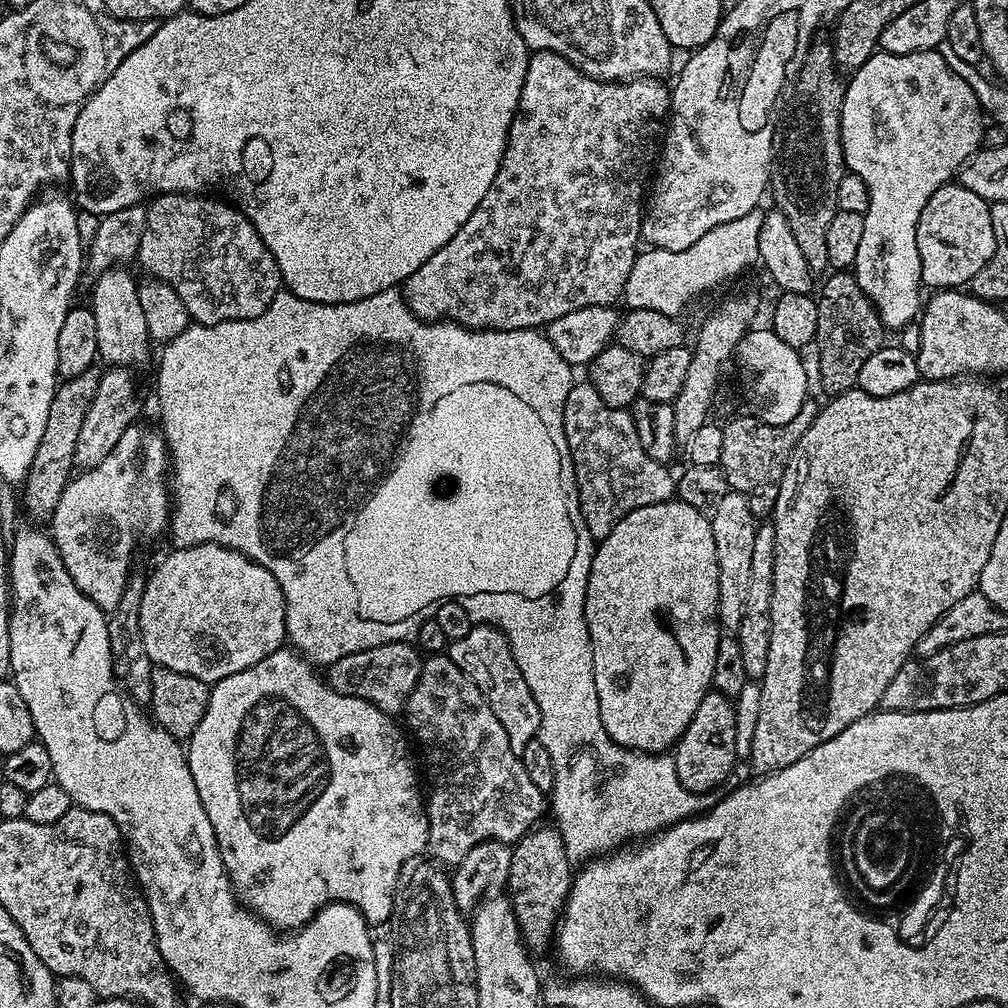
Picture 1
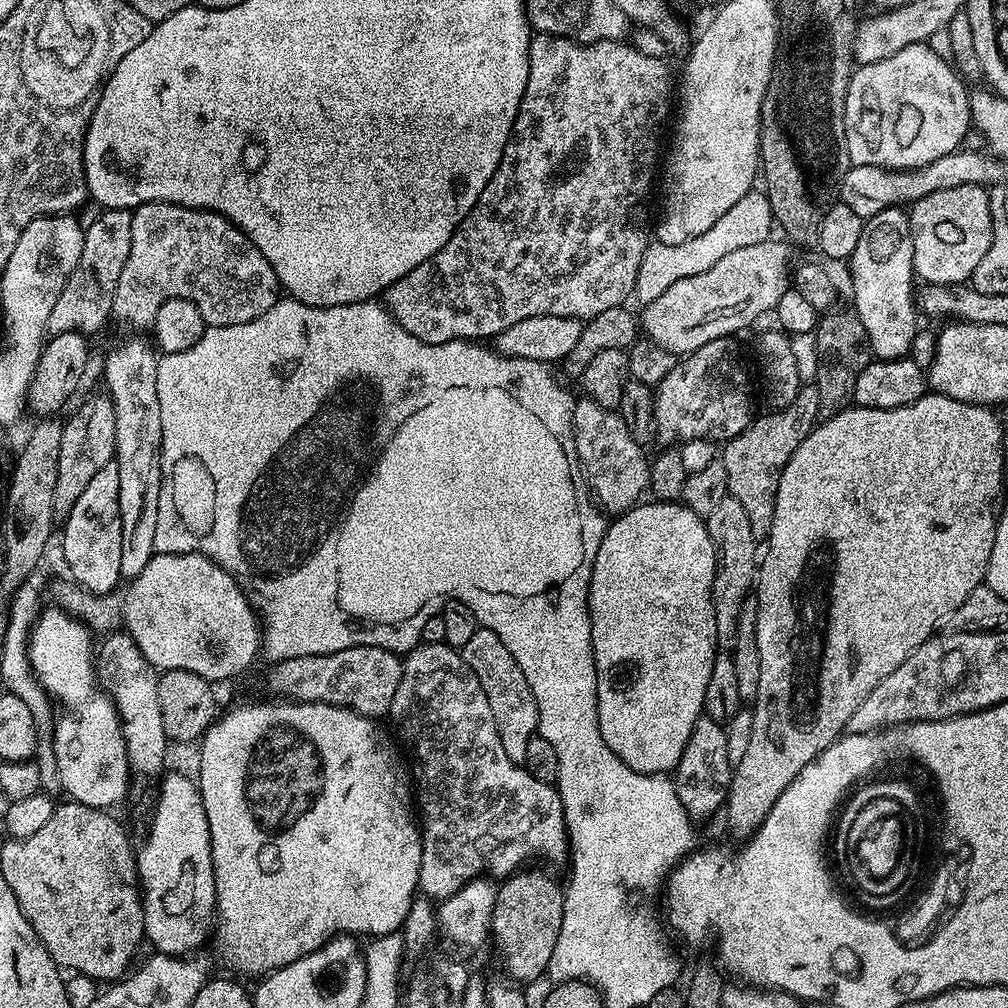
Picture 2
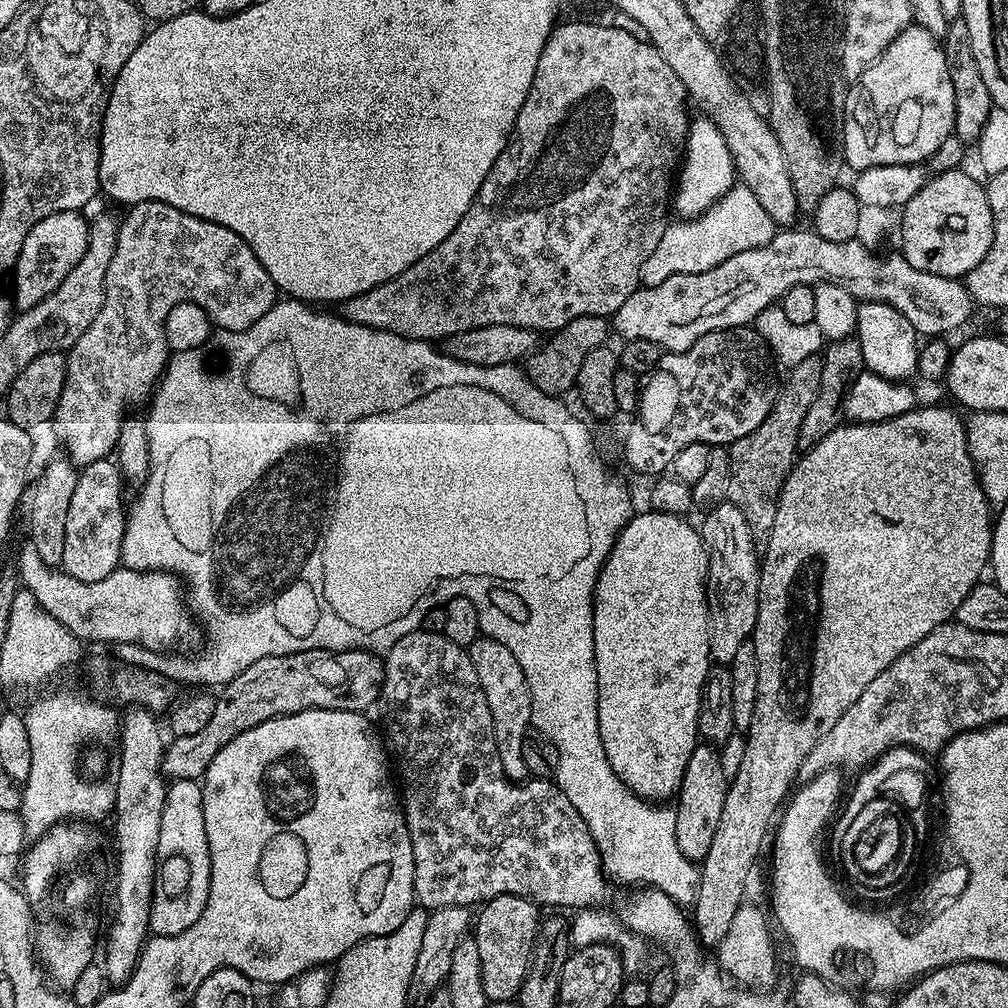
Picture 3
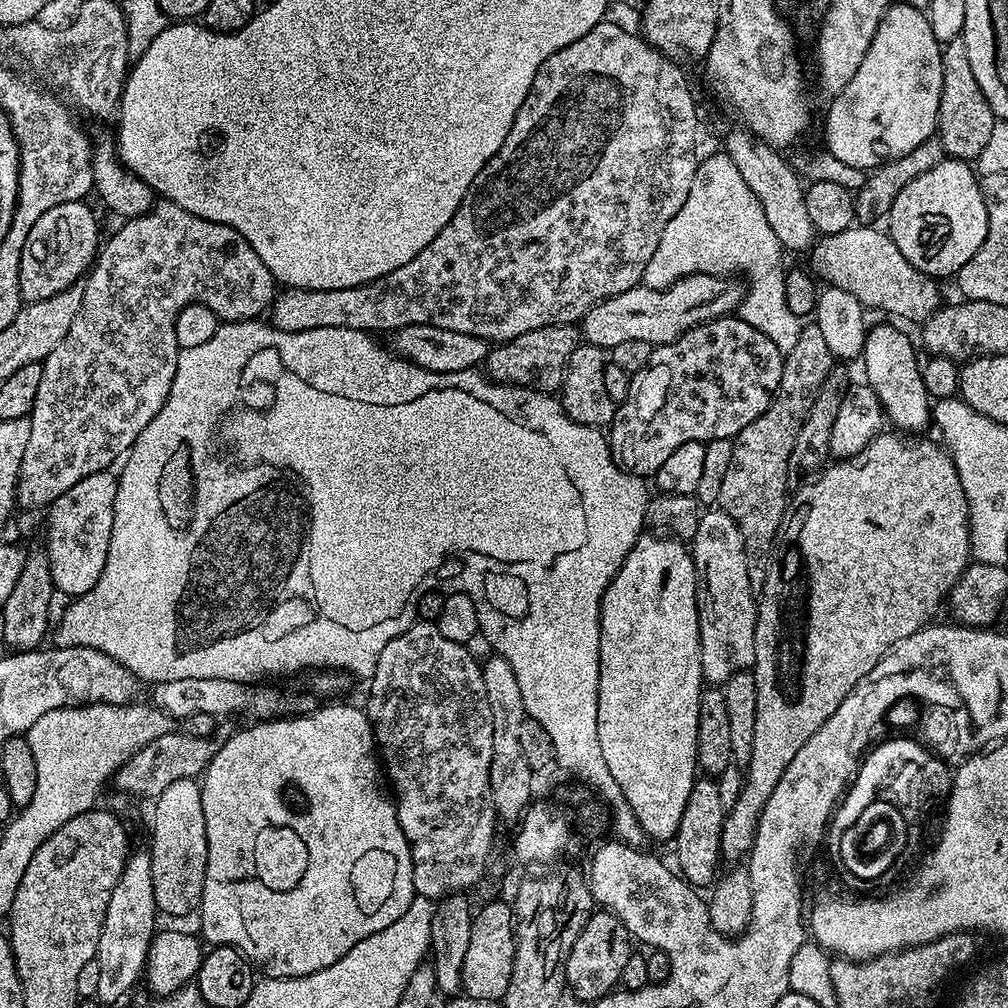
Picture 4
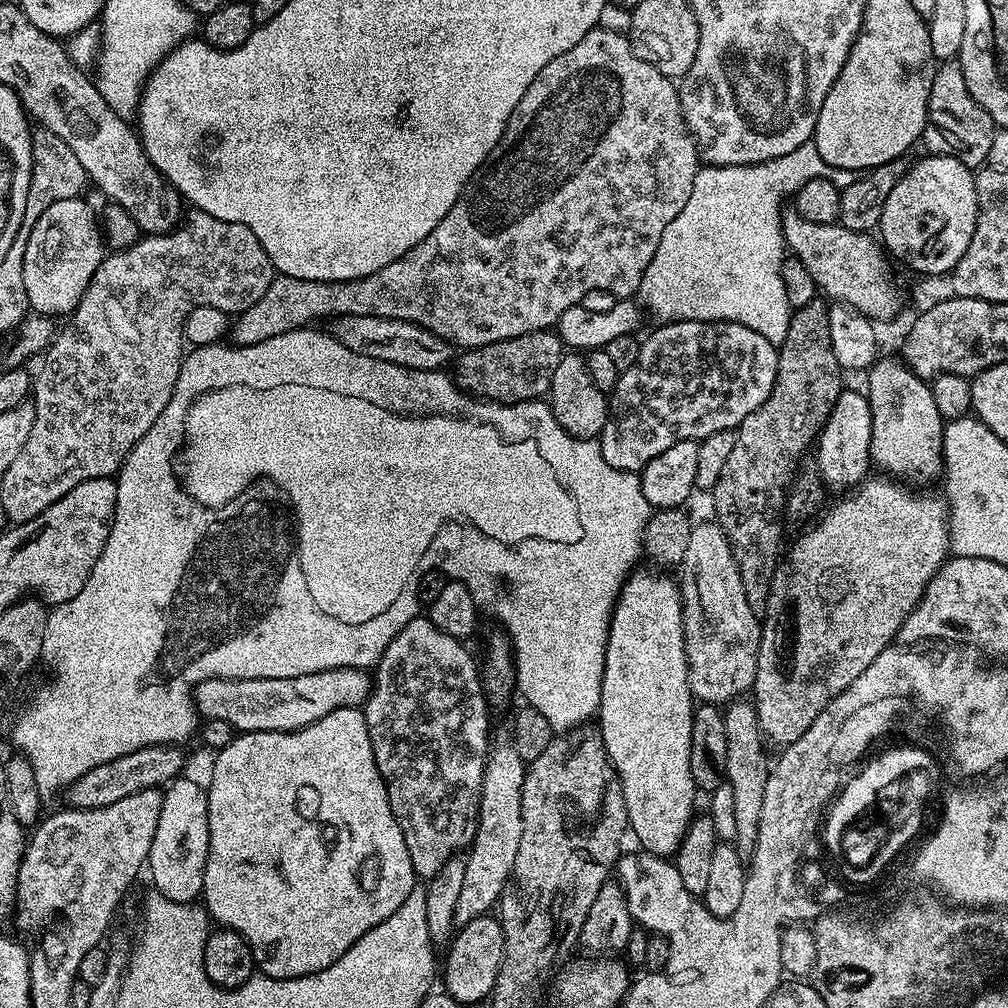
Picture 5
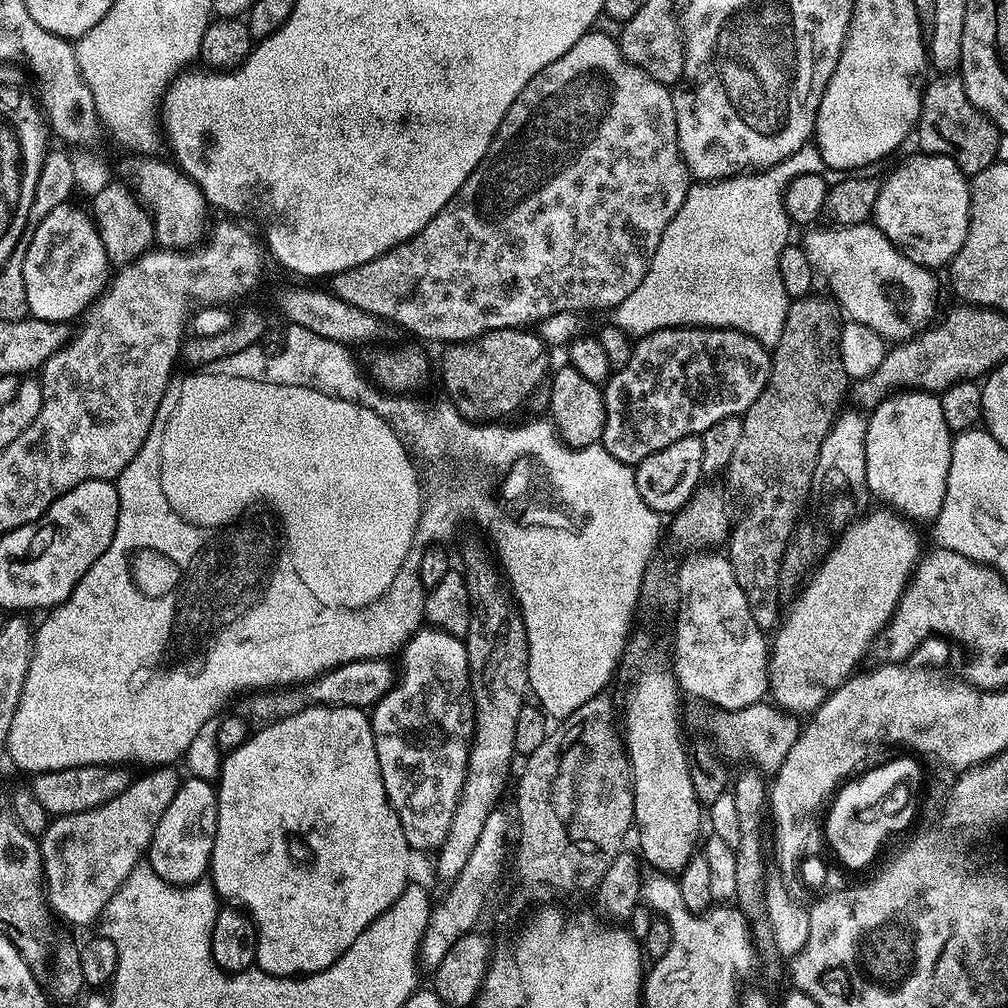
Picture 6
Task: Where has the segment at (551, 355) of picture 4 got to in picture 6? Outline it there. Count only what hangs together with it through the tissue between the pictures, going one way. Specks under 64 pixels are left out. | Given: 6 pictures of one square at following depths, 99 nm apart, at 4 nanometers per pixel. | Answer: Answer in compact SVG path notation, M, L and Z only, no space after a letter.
M499 328L445 348L440 380L448 391L447 399L461 418L477 424L503 421L503 416L510 415L543 378L545 381L550 370L549 349L532 330L524 328Z

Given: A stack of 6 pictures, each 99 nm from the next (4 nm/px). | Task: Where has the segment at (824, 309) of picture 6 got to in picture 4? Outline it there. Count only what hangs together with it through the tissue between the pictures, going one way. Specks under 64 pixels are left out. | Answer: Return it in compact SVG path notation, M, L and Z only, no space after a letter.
M815 322L805 323L794 350L784 356L782 378L770 406L732 440L730 466L726 470L726 478L722 478L718 504L726 514L730 514L730 518L734 518L742 534L746 574L753 593L760 593L766 582L768 561L786 519L786 509L790 504L788 463L795 438L833 367L834 357L830 346L826 346L822 330L818 330Z

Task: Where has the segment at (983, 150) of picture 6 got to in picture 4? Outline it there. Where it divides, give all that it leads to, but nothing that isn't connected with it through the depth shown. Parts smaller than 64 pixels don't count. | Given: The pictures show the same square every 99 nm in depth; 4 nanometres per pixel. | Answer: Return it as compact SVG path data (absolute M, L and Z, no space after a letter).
M963 39L943 45L942 51L942 94L938 102L935 135L941 140L945 157L976 162L990 141L997 118L990 110L990 102L986 102L986 94L982 94L974 79L974 70L970 70L970 57L966 55Z

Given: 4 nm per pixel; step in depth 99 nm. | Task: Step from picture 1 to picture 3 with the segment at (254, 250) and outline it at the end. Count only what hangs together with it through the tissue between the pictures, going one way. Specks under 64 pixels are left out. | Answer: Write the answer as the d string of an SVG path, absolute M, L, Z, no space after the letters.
M161 200L133 204L125 212L128 213L123 213L120 229L118 230L118 246L114 250L114 258L110 258L110 267L106 270L102 310L98 310L98 318L94 318L94 322L90 322L86 334L82 334L82 338L78 338L78 342L74 342L74 346L67 349L66 352L66 382L62 386L62 398L56 406L54 425L56 424L56 432L60 435L60 440L64 443L65 450L68 451L65 452L67 459L77 466L111 457L116 451L118 434L122 430L126 417L129 415L128 407L131 404L140 404L144 399L145 403L153 395L154 389L160 383L160 377L164 375L164 369L168 367L170 359L168 343L166 342L166 330L164 329L166 314L170 314L170 310L174 306L178 306L180 300L189 300L209 310L232 308L232 324L230 324L230 328L234 332L241 332L250 326L254 326L254 322L258 322L258 318L262 318L262 314L266 314L266 310L270 310L272 305L277 303L278 300L276 283L272 281L270 274L266 274L266 270L262 266L262 262L258 262L254 250L250 250L250 246L246 246L246 242L242 238L238 238L238 234L234 234L234 230L230 230L226 226L218 226L209 220L186 214Z

